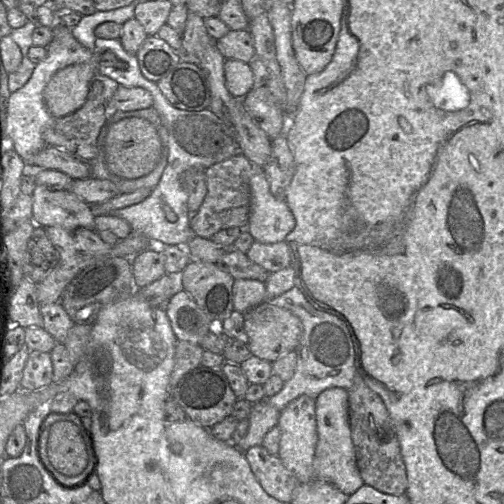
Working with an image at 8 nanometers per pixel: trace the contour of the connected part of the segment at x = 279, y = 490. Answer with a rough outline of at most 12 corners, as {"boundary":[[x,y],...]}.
{"boundary":[[262,445],[245,457],[265,492],[290,503],[300,482]]}

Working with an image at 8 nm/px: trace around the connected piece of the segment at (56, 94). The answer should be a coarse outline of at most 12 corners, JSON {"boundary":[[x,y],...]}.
{"boundary":[[89,62],[56,72],[43,90],[55,118],[81,108],[94,69]]}

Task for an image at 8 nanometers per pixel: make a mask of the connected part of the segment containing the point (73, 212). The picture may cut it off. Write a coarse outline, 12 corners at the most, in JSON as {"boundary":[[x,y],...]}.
{"boundary":[[35,185],[32,220],[69,232],[94,229],[90,206]]}

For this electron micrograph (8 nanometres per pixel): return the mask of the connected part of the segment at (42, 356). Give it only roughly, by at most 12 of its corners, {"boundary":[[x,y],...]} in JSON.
{"boundary":[[30,351],[20,389],[52,383],[50,353]]}

